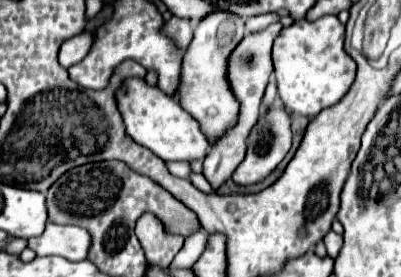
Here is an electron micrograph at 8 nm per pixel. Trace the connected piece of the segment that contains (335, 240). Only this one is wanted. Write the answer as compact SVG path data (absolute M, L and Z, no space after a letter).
M330 230L323 238L324 245L327 250L327 254L333 259L339 254L343 245L343 236Z

